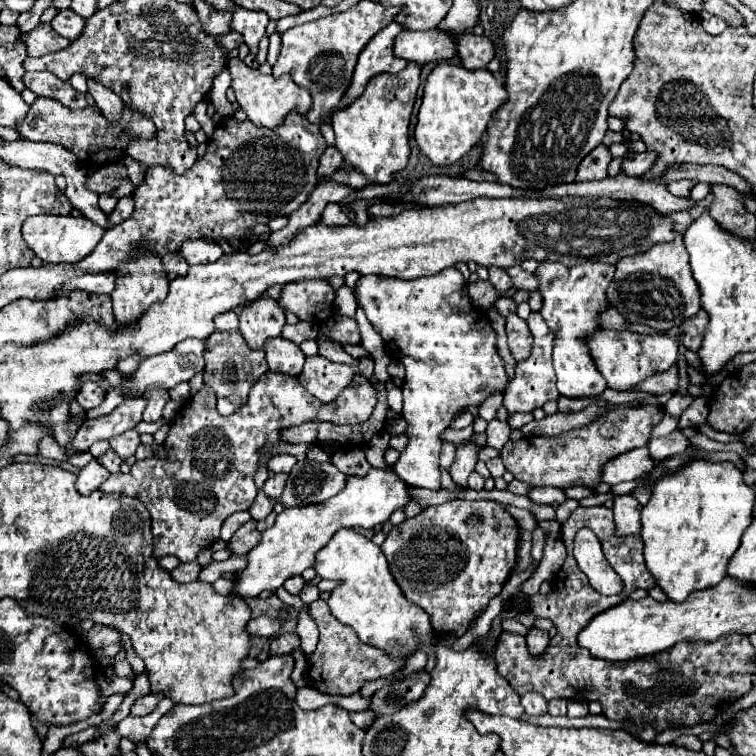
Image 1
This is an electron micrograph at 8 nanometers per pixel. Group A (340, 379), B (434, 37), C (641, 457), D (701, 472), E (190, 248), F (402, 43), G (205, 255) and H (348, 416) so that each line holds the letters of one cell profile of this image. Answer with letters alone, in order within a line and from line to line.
A
B F
C
D
E G
H

